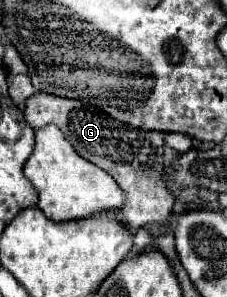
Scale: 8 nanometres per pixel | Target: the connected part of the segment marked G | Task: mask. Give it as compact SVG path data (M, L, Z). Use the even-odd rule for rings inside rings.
M37 91L33 97L29 97L23 113L25 113L25 121L33 129L41 129L49 123L57 125L63 131L65 139L73 145L73 149L81 157L101 167L117 181L117 185L127 193L125 215L129 217L133 227L149 227L151 223L169 221L169 215L175 209L175 193L169 189L169 183L163 177L163 171L165 171L163 133L133 129L131 125L125 125L109 117L105 111L101 111L95 105L77 101L77 99L57 97L43 91ZM141 169L143 169L143 175L141 175Z

